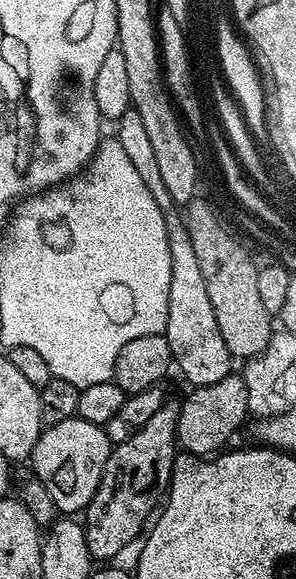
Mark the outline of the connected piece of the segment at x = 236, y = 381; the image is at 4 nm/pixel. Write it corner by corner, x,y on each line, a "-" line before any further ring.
229,375
218,379
218,383
193,388
191,392
180,406
176,439
181,450
204,459
219,454
223,450
220,448
243,427
244,420
249,420
246,383
243,376

